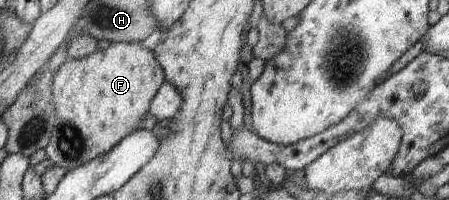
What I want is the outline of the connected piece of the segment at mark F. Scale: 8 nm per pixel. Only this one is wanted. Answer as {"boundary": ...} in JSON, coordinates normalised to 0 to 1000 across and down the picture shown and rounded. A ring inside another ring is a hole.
{"boundary":[[[245,210],[238,240],[220,240],[200,280],[145,300],[116,395],[125,620],[114,650],[111,710],[96,745],[102,785],[122,830],[158,855],[245,760],[281,675],[305,655],[314,585],[330,560],[336,500],[365,405],[365,355],[350,290],[314,210]]]}

